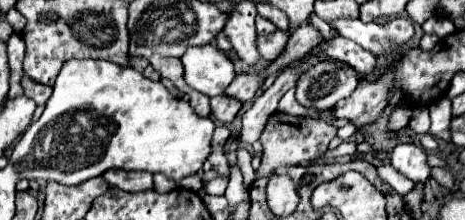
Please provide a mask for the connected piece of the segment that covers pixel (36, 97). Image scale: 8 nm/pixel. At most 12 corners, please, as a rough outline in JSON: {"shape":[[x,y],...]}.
{"shape":[[21,77],[23,93],[37,105],[45,105],[53,87]]}

